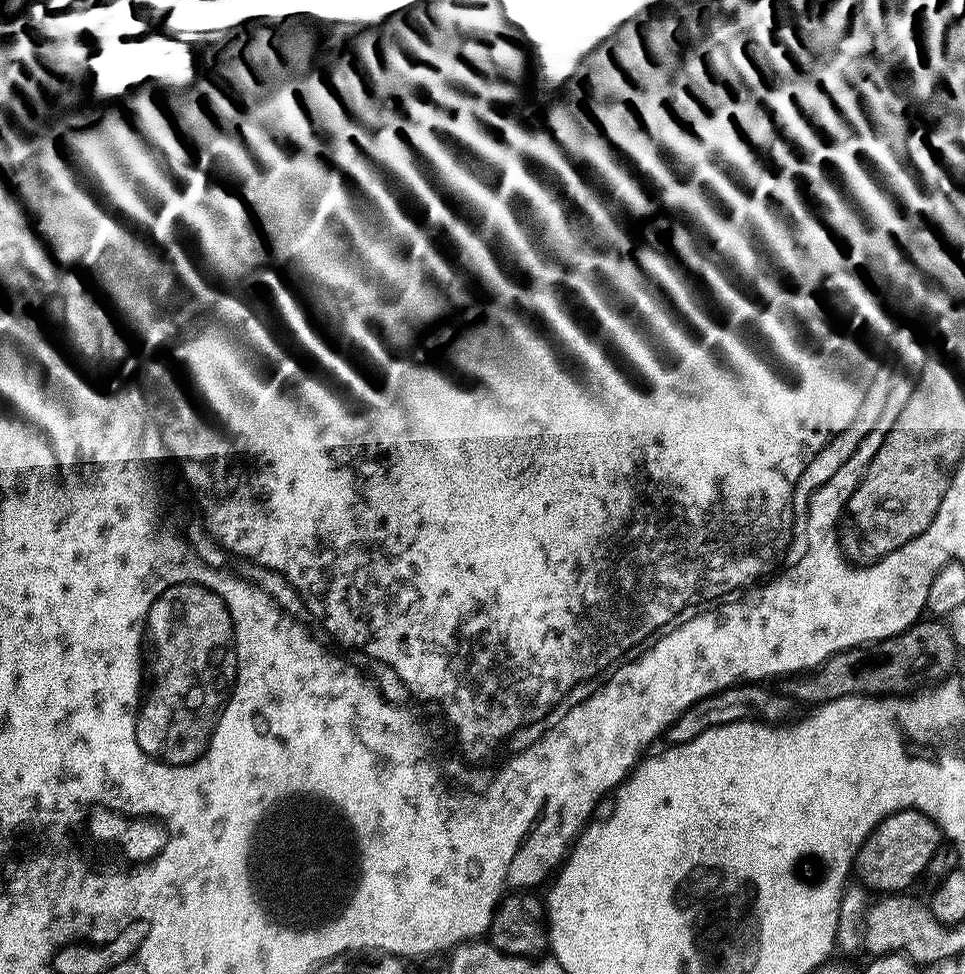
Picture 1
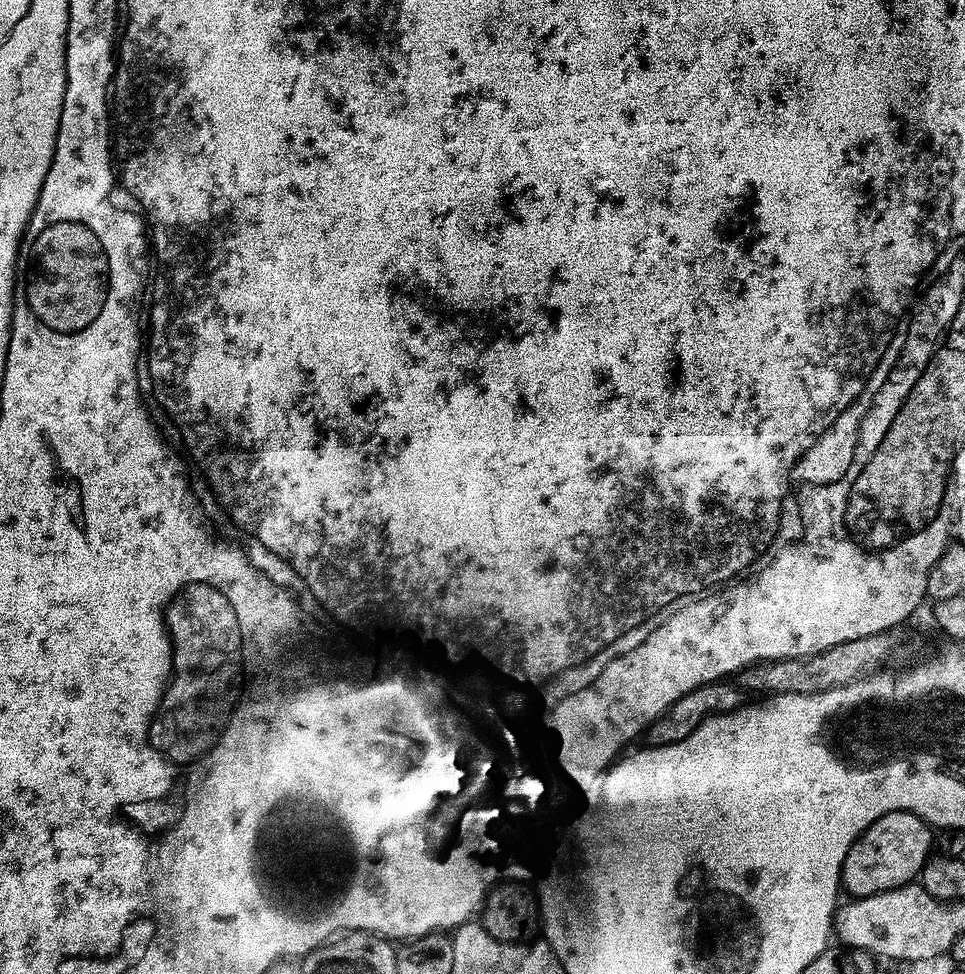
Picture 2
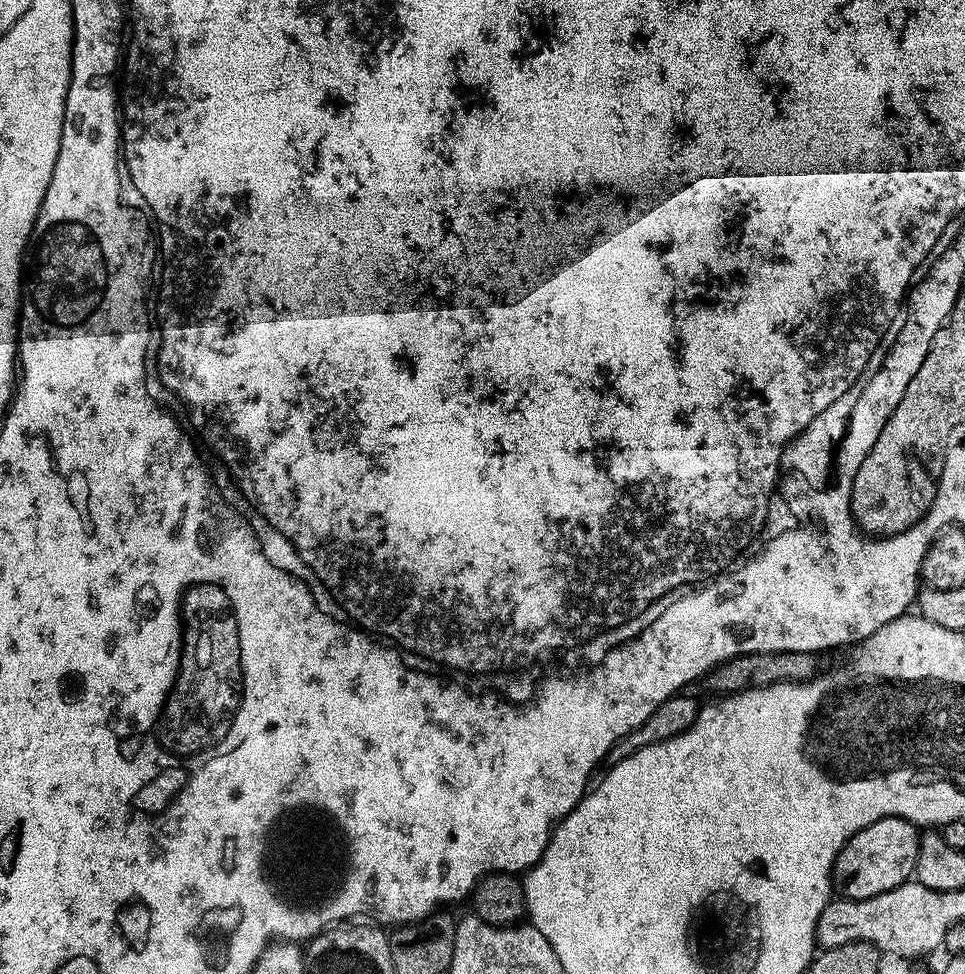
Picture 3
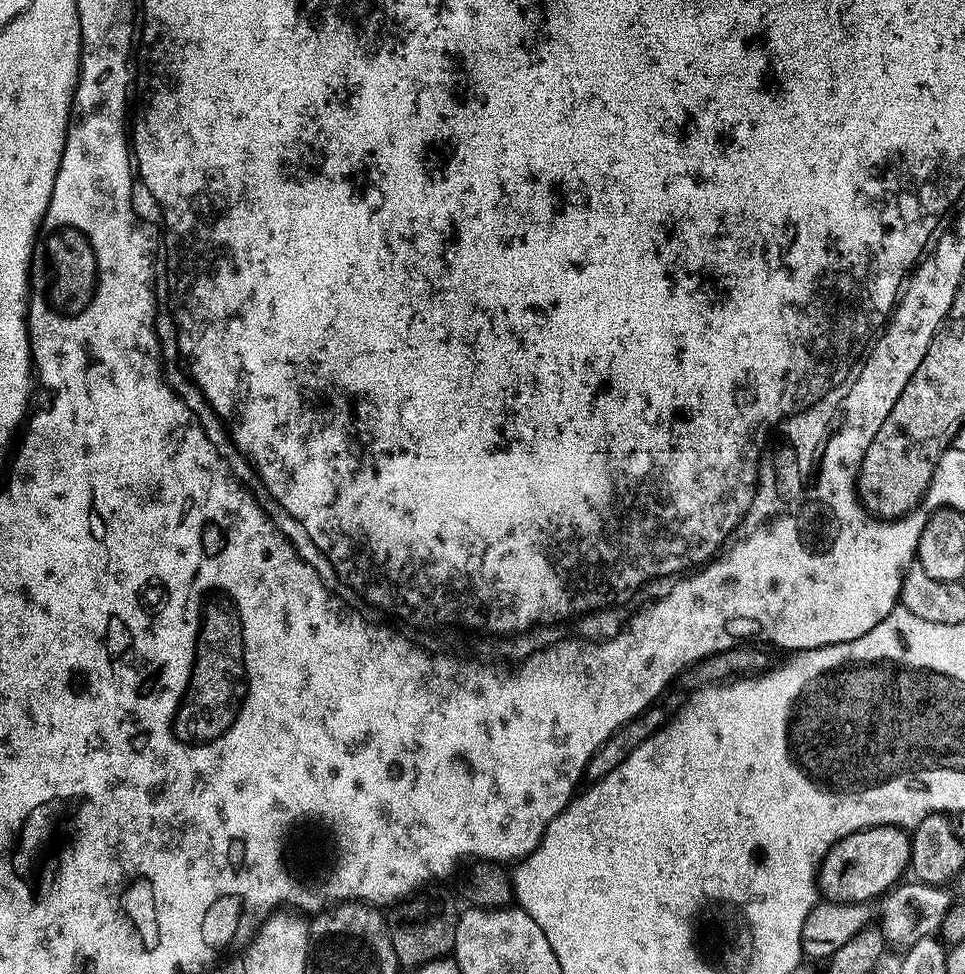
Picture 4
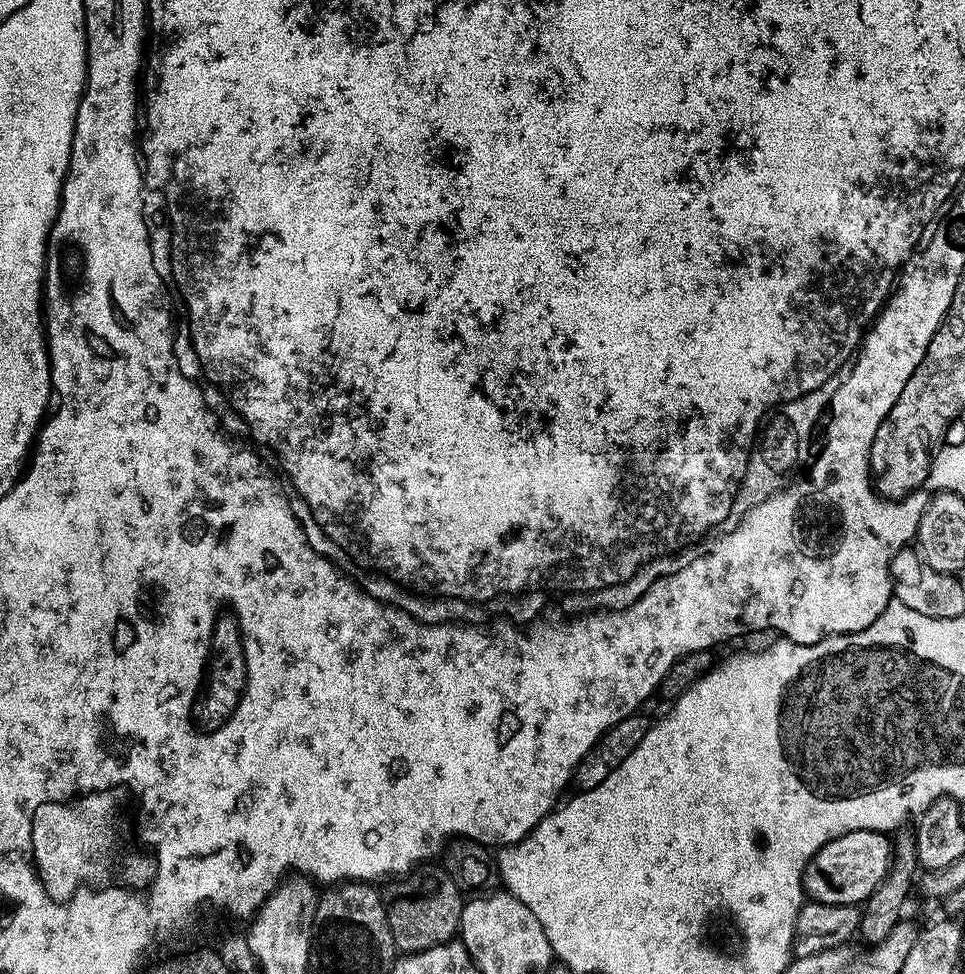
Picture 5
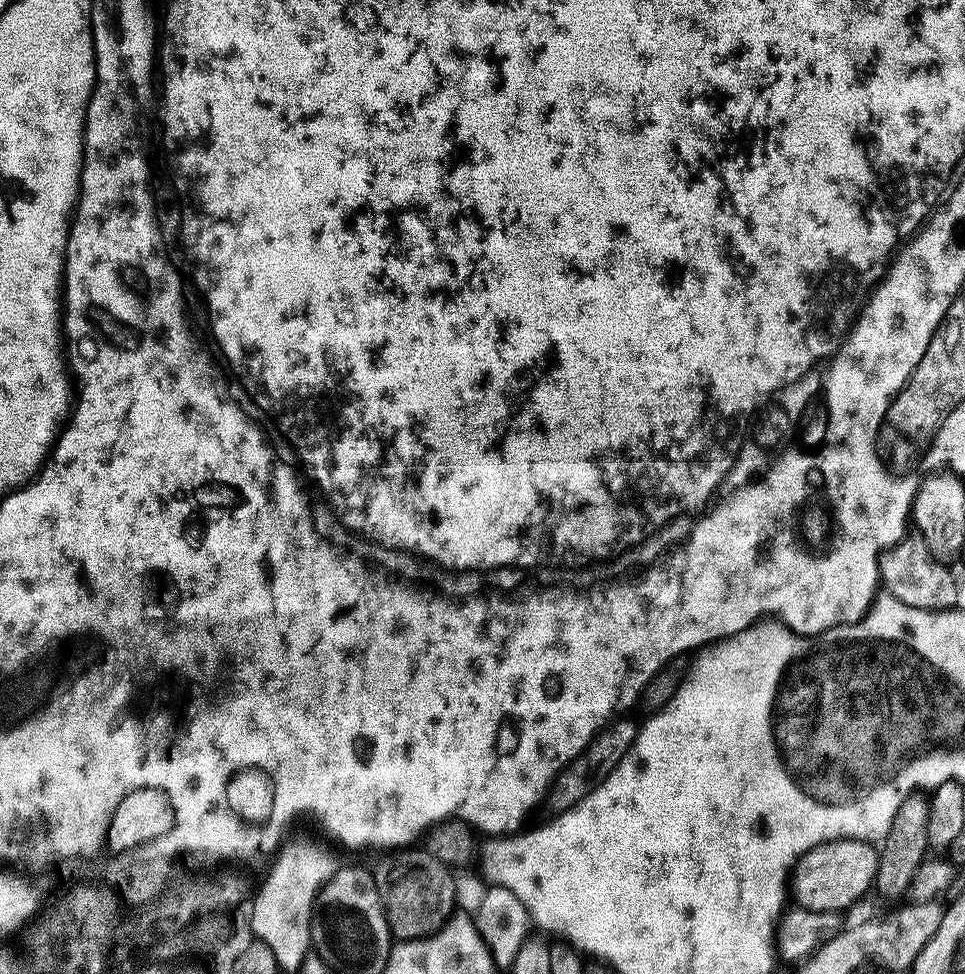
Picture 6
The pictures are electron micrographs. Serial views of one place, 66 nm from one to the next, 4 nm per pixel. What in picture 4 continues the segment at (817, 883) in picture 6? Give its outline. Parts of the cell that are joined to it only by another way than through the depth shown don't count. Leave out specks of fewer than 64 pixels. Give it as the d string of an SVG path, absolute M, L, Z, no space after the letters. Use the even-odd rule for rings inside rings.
M885 826L883 828L866 828L863 832L855 832L850 834L846 838L842 838L833 846L829 852L824 855L823 862L820 863L820 871L818 873L818 892L825 901L831 902L833 904L863 904L867 905L868 900L872 900L877 896L877 898L883 897L885 893L889 891L901 879L899 878L903 872L907 873L910 868L910 861L912 859L912 841L910 839L909 833L903 828L893 828L891 826Z

